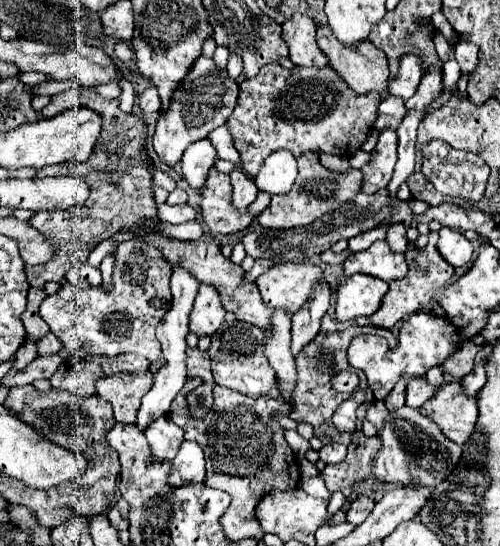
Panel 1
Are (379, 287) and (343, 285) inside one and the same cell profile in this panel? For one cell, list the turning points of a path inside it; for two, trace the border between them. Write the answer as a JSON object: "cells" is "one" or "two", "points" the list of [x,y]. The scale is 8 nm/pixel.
{"cells":"one","points":[[362,297]]}

